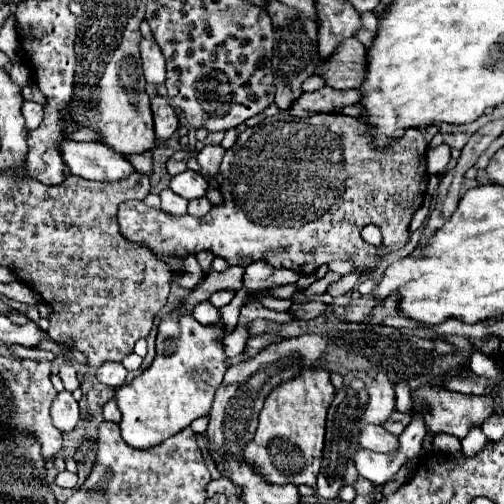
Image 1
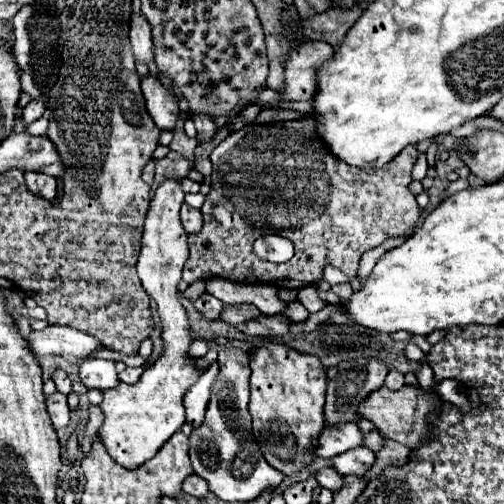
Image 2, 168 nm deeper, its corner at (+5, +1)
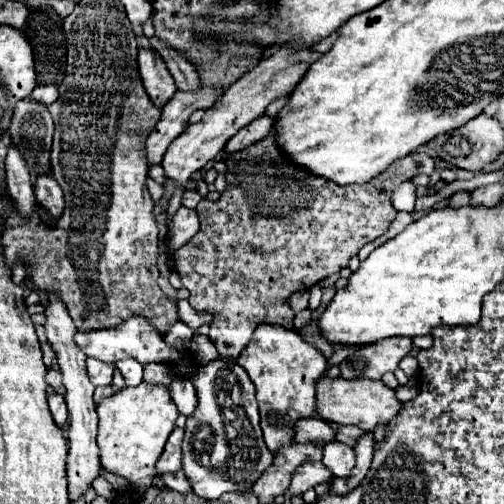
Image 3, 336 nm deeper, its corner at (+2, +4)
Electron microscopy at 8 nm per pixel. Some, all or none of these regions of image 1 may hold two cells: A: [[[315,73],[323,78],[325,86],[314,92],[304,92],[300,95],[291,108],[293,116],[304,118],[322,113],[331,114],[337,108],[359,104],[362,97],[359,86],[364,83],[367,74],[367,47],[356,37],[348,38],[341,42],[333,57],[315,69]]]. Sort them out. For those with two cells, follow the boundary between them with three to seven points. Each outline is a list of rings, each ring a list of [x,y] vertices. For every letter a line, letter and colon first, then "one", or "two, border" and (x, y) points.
A: two, border (325, 85), (338, 89), (358, 88)

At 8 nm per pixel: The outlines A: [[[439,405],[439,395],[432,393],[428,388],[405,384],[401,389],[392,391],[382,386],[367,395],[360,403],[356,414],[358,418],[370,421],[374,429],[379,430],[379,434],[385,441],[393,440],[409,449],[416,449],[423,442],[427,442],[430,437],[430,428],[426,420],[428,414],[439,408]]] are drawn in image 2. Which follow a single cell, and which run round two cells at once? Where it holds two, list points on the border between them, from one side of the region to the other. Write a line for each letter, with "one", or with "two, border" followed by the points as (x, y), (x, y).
A: one

